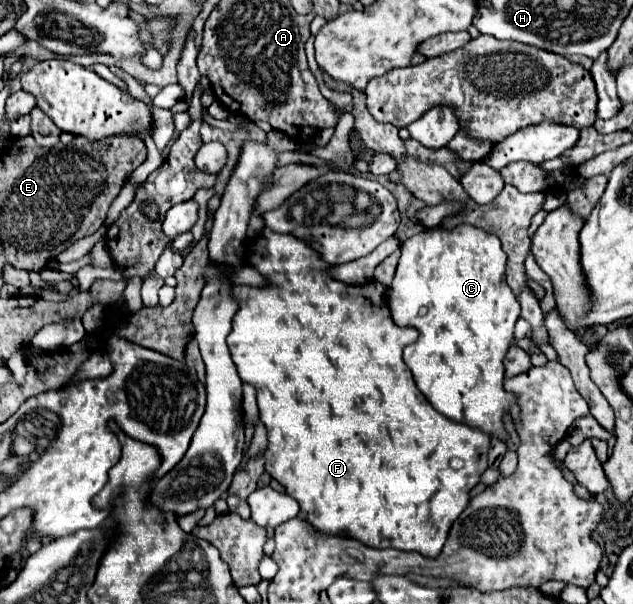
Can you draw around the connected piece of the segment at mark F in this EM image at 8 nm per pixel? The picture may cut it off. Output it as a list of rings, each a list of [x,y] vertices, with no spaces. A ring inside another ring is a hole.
[[[263,229],[255,239],[255,247],[259,249],[257,251],[259,259],[249,259],[249,263],[259,273],[263,273],[267,281],[271,281],[271,285],[263,289],[239,285],[235,289],[235,295],[239,299],[239,311],[233,317],[233,331],[229,333],[229,351],[237,365],[239,377],[257,389],[259,415],[267,427],[267,441],[269,441],[265,451],[267,457],[265,471],[285,487],[287,495],[299,501],[301,513],[305,513],[303,521],[307,521],[317,533],[351,537],[373,549],[393,547],[399,551],[417,551],[423,557],[431,557],[431,559],[437,557],[447,541],[451,525],[469,505],[471,489],[481,481],[483,471],[489,467],[487,451],[489,451],[491,437],[485,435],[481,429],[443,417],[437,409],[433,409],[427,397],[419,391],[411,369],[403,361],[403,347],[407,347],[417,339],[417,331],[411,327],[397,327],[391,321],[385,285],[379,285],[377,281],[371,281],[367,285],[345,285],[341,281],[331,279],[329,273],[325,271],[329,265],[323,265],[323,261],[319,261],[319,257],[315,257],[315,253],[307,249],[307,245],[295,241],[295,237],[291,235],[279,235],[279,233],[271,233],[269,229]],[[453,459],[461,459],[461,467],[451,467]]]

